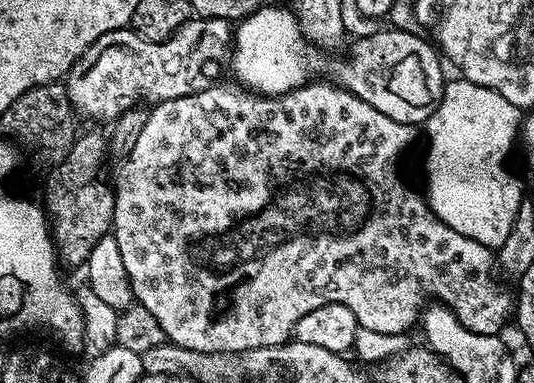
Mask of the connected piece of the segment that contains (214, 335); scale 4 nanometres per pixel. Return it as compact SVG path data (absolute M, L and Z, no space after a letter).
M319 82L301 84L297 88L292 88L290 92L282 92L280 96L252 94L242 86L234 86L235 88L212 86L201 90L197 94L189 94L185 98L163 100L147 112L145 126L141 126L141 134L137 137L137 142L133 142L133 150L120 163L123 165L120 166L119 177L116 178L115 185L113 185L115 193L113 235L117 238L117 250L121 250L121 262L125 262L125 274L129 274L132 297L138 304L145 306L145 310L149 310L149 314L153 314L153 318L157 318L157 326L161 326L164 337L170 343L185 346L189 350L201 350L202 352L244 352L254 348L268 348L269 346L285 344L292 339L297 322L301 322L301 318L305 318L305 314L309 314L309 310L317 310L317 306L329 306L330 304L349 306L349 310L353 310L353 318L357 318L359 327L364 333L376 332L379 336L399 336L402 332L409 331L414 324L416 327L420 323L421 313L428 298L434 298L438 303L446 304L448 310L457 318L457 322L461 322L461 326L473 330L473 334L500 335L504 331L502 328L509 324L512 319L513 296L510 291L506 292L505 289L499 288L498 282L491 277L497 272L496 253L481 242L473 242L473 238L465 238L465 234L457 234L457 230L445 226L445 222L441 222L431 213L431 209L427 207L426 199L420 193L418 196L407 185L407 180L403 177L403 171L407 168L407 159L410 158L411 151L415 148L416 125L402 124L393 118L388 118L385 114L381 114L381 110L373 110L373 106L369 106L369 102L357 98L342 86L336 86L334 83L332 83L333 85L315 83Z

